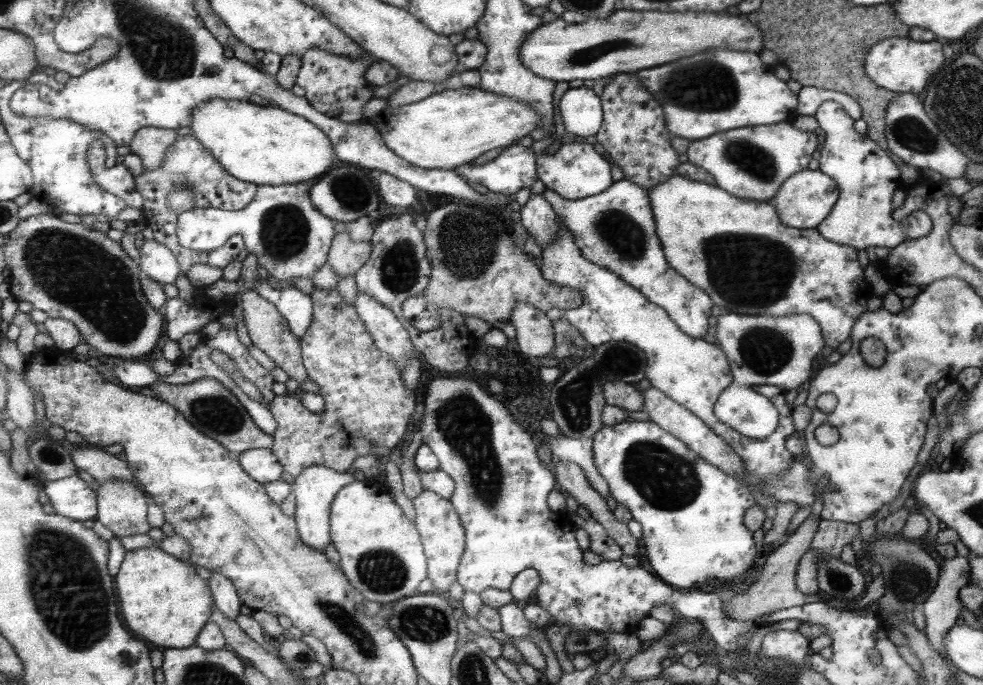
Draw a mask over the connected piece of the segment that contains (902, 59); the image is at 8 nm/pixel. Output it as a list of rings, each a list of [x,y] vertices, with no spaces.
[[[885,38],[871,46],[865,56],[865,72],[867,76],[881,88],[897,94],[897,92],[913,92],[919,94],[927,84],[927,76],[933,76],[947,60],[941,54],[941,40],[933,42],[913,42],[911,38]]]

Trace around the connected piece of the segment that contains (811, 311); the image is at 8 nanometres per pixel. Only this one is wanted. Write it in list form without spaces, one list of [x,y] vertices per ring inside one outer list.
[[[679,174],[653,186],[647,194],[671,270],[707,292],[715,298],[715,306],[727,312],[809,314],[823,328],[827,348],[835,350],[865,314],[865,302],[875,296],[863,280],[865,274],[851,246],[825,240],[817,230],[787,228],[769,202],[741,200],[715,184],[687,180]]]

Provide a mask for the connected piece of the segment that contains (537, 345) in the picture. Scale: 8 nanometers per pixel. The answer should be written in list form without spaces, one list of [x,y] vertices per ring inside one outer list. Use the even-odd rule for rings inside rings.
[[[521,304],[517,306],[511,322],[517,328],[519,348],[527,358],[555,358],[555,322],[547,316],[547,312],[537,310],[533,304]]]

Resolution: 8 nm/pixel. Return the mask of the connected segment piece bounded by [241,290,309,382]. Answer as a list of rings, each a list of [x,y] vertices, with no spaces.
[[[241,290],[243,294],[243,316],[245,316],[245,324],[251,336],[251,342],[261,348],[269,358],[275,360],[275,364],[289,374],[289,378],[301,382],[309,376],[309,370],[305,366],[305,358],[303,358],[303,342],[295,336],[295,332],[291,332],[289,328],[289,320],[279,312],[279,306],[275,306],[273,302],[269,302],[267,298],[263,298],[259,292],[255,290]]]

